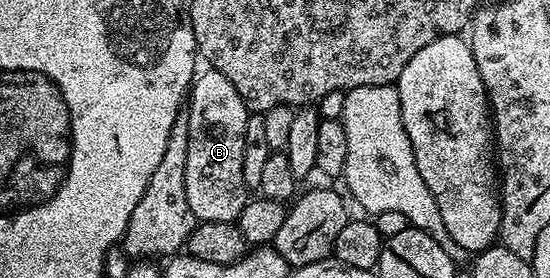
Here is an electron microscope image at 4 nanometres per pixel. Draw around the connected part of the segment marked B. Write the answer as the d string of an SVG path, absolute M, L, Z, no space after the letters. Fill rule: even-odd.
M207 68L205 72L195 76L184 113L188 123L188 167L184 169L188 207L192 207L192 215L199 222L237 222L248 200L244 183L244 147L251 112L244 99L240 99L236 87L232 87L220 71Z

